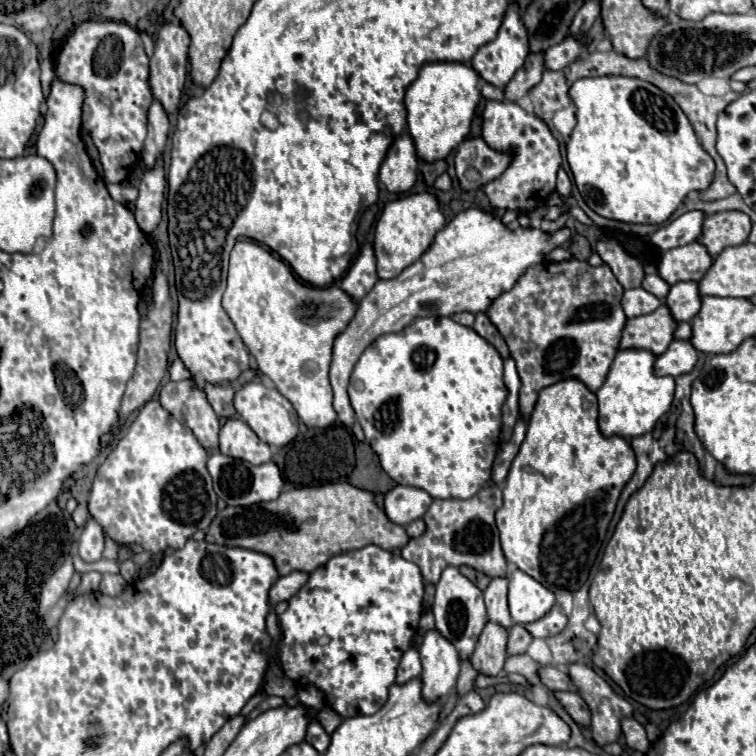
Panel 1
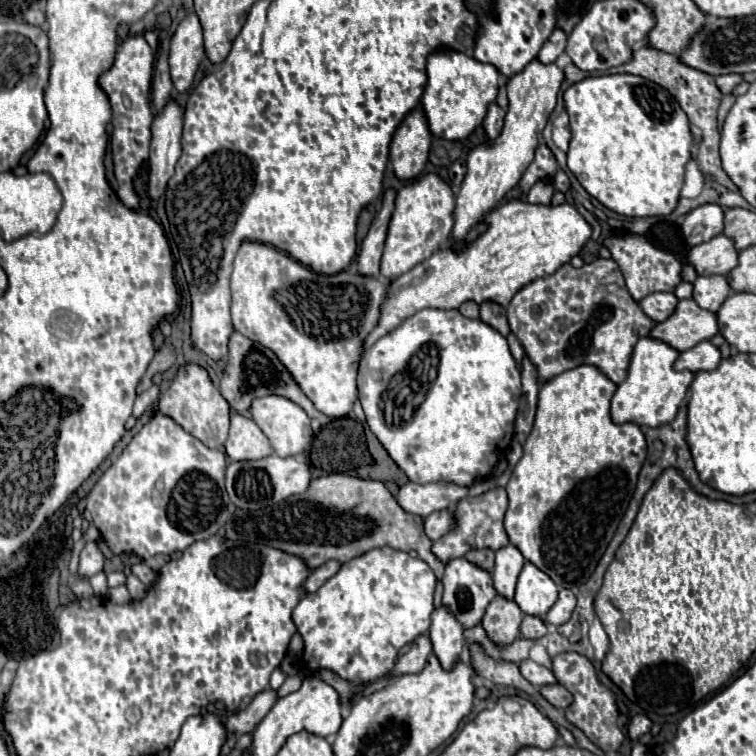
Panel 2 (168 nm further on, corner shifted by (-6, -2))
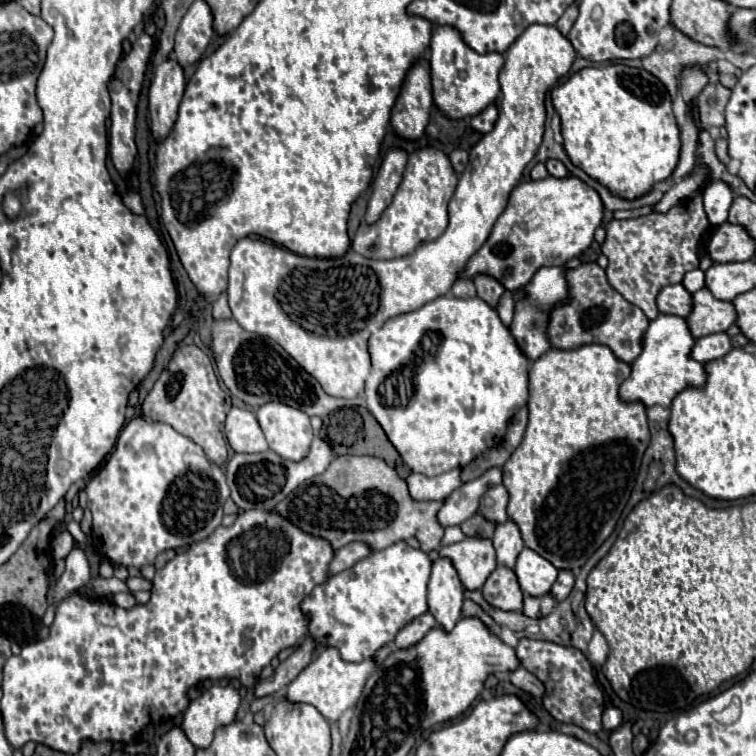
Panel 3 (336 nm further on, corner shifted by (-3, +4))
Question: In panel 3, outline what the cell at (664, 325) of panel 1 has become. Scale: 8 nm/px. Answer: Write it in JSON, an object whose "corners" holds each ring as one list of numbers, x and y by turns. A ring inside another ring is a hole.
{"corners":[[707,289,693,293,691,313,685,317,695,339,719,331,727,331,735,321,735,309,727,301,715,299]]}

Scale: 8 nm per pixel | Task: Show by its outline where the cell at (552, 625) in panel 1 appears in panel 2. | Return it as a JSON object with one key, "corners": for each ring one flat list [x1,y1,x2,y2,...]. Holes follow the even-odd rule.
{"corners":[[560,589,558,601,552,605,552,609,546,613,546,623,548,625,562,625,566,623,566,619,570,619,572,611,576,607,576,597,570,589]]}

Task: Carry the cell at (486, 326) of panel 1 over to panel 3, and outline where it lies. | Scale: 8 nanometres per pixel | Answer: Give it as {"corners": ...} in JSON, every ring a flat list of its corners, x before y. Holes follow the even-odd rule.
{"corners":[[477,275,473,279,475,283,475,289,477,289,477,295,487,303,491,305,491,309,497,309,499,307,499,301,505,293,503,285,499,281,495,281,493,277,487,277,487,275]]}

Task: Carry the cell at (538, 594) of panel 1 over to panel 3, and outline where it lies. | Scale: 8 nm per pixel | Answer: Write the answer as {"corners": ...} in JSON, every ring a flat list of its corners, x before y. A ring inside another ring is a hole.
{"corners":[[527,547,517,557,515,575,525,595,541,597,543,593,549,593,551,585,557,581,557,573,559,571,547,559,543,559,541,555]]}

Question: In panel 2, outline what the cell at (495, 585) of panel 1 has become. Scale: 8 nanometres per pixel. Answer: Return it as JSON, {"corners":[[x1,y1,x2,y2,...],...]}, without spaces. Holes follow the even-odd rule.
{"corners":[[512,543,496,551,496,565,494,565,492,577,494,577,494,587,500,595,506,595,508,599,514,597,516,579,518,579,518,573,522,571,524,561,526,559,520,553,520,549]]}

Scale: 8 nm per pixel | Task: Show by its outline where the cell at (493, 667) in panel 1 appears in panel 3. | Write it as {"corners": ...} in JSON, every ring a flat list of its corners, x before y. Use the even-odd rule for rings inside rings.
{"corners":[[497,567,483,585,483,597,489,605,501,611,521,611,523,593,519,589,517,577,507,567]]}

